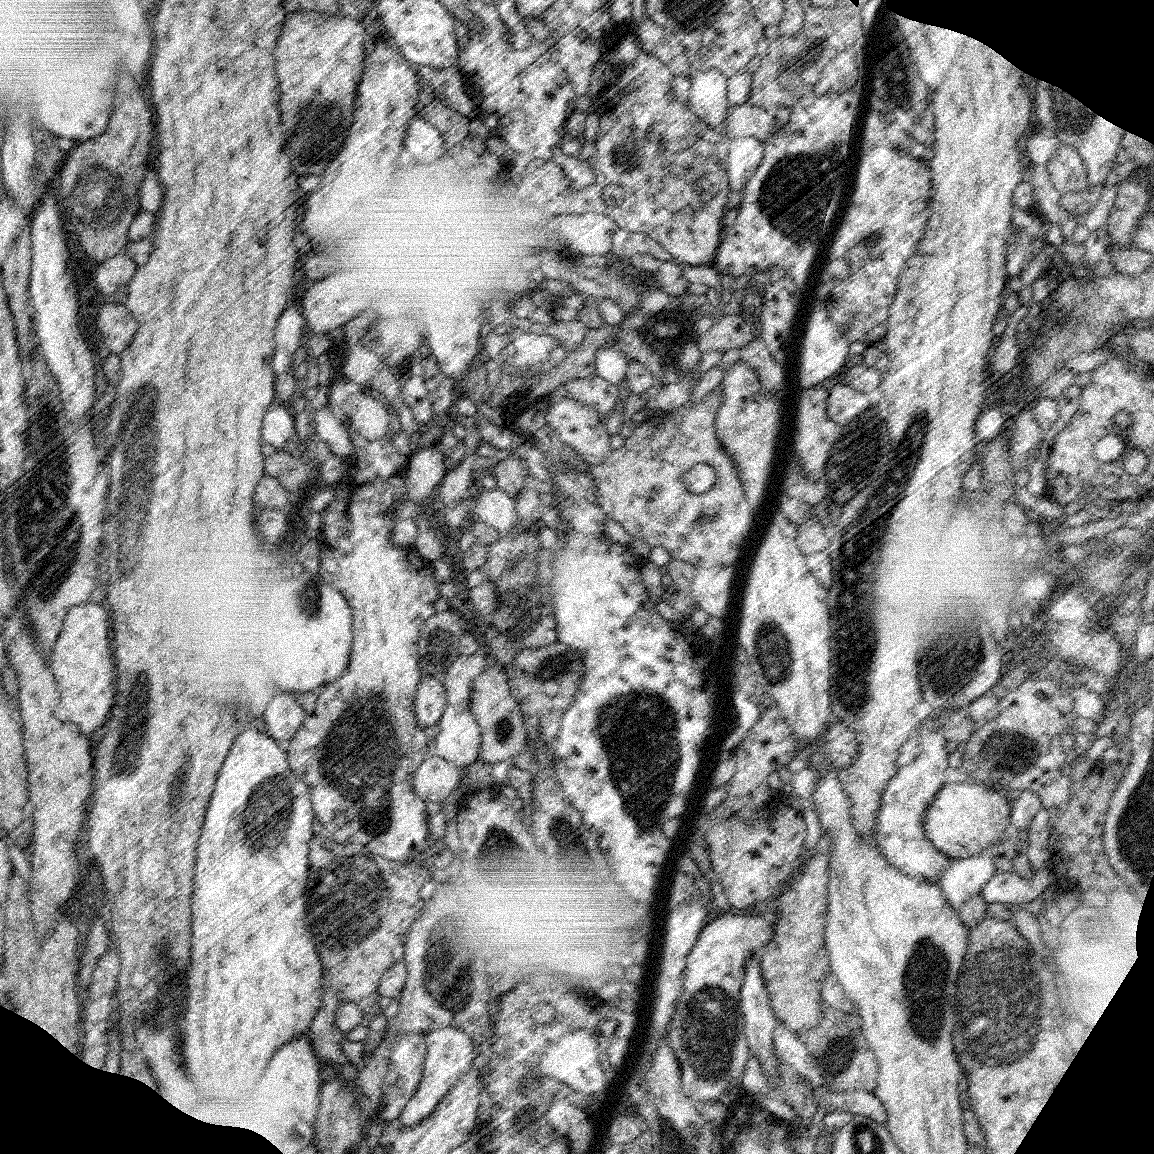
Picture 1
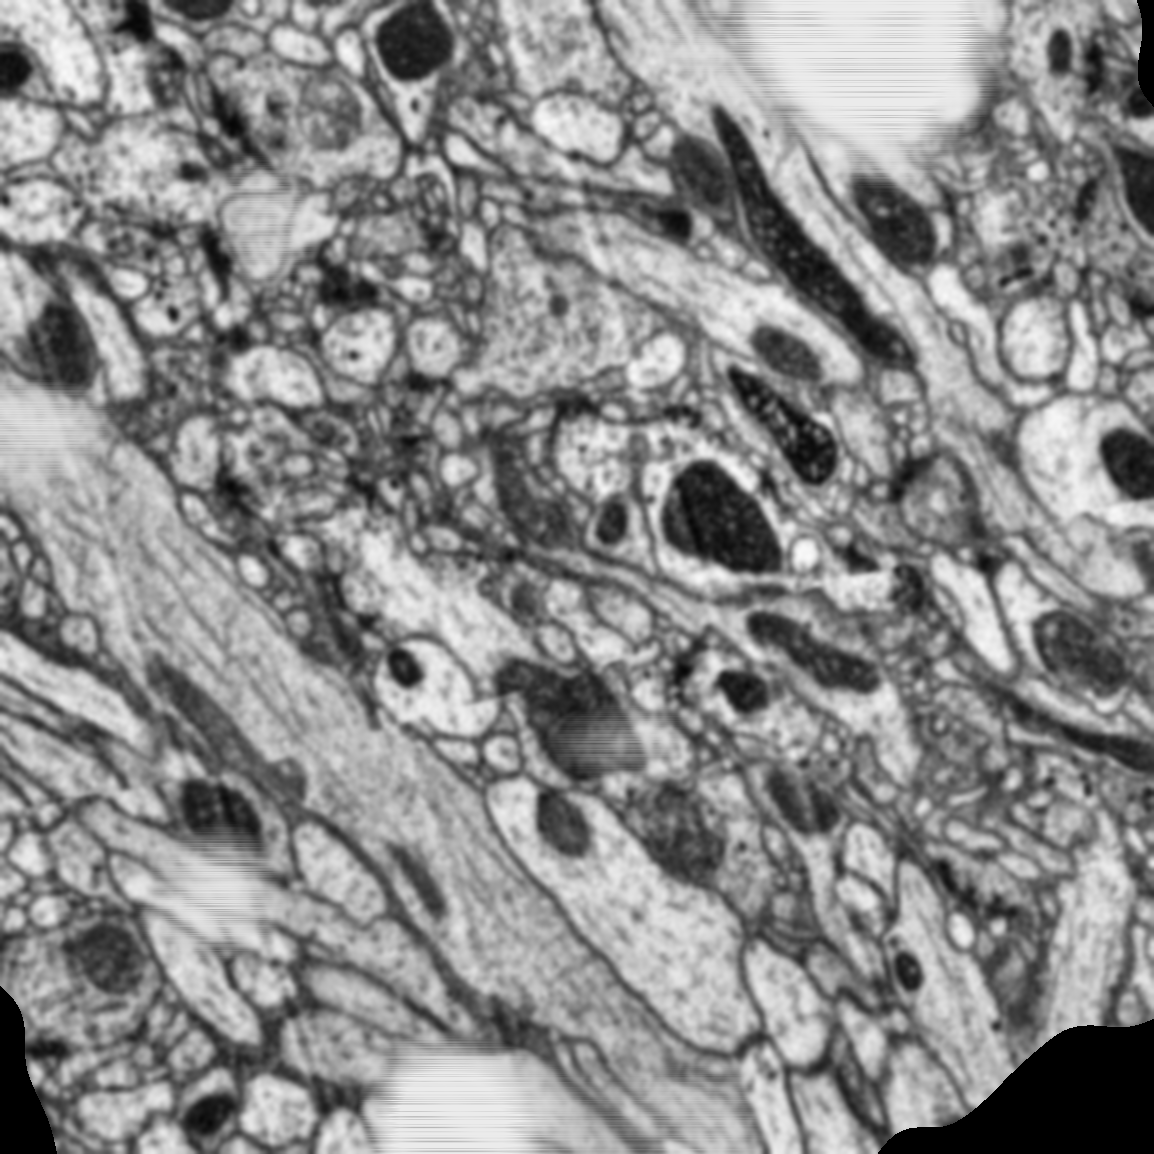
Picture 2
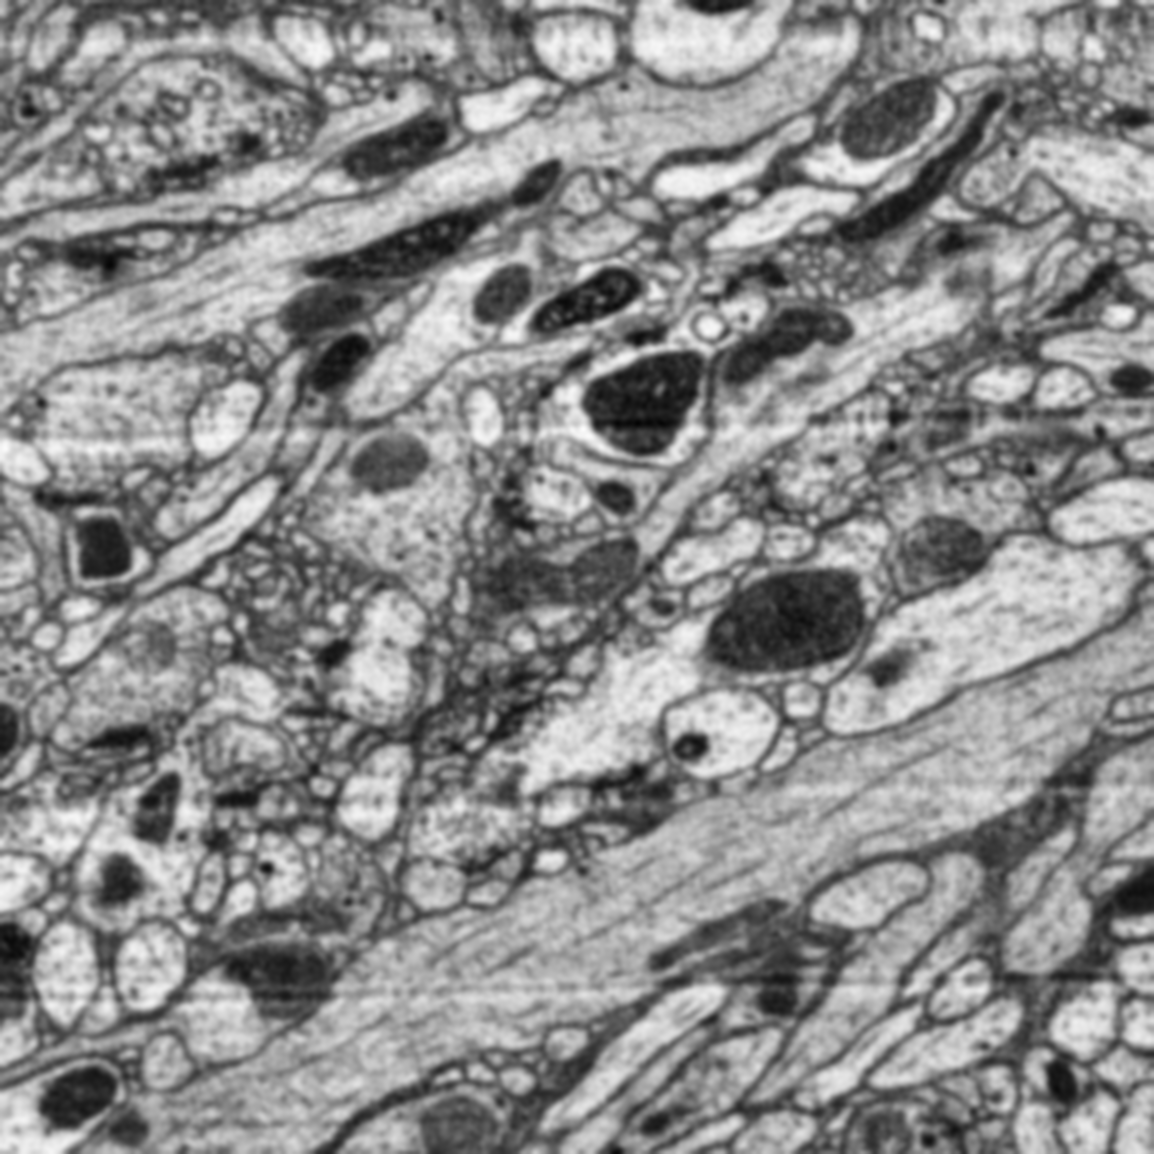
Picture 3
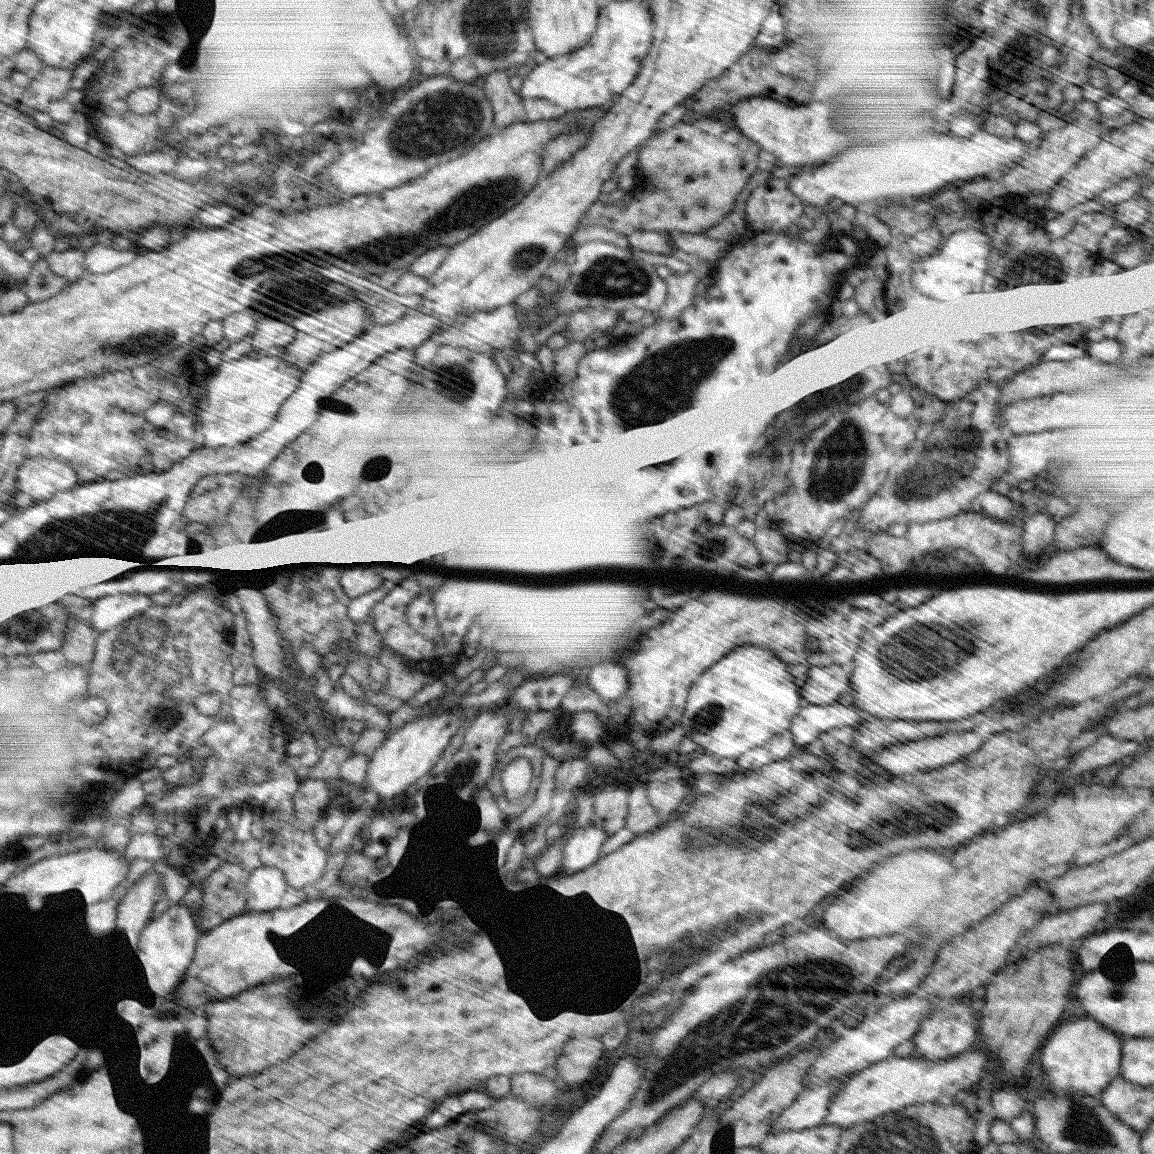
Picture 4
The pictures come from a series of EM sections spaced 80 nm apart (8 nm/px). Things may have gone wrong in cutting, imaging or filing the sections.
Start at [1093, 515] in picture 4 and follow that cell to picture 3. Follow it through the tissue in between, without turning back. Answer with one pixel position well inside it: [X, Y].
[943, 527]

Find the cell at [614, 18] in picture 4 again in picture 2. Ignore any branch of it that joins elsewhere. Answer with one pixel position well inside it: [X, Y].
[944, 284]

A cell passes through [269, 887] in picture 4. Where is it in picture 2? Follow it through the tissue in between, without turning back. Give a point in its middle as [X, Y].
[126, 286]

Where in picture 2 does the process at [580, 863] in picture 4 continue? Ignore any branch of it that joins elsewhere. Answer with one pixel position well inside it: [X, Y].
[251, 569]

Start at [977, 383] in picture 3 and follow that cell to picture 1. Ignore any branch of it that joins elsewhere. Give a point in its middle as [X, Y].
[450, 1052]

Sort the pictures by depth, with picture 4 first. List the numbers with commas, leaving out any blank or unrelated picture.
4, 1, 2, 3

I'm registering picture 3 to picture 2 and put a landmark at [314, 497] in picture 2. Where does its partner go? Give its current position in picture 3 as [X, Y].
[508, 777]

